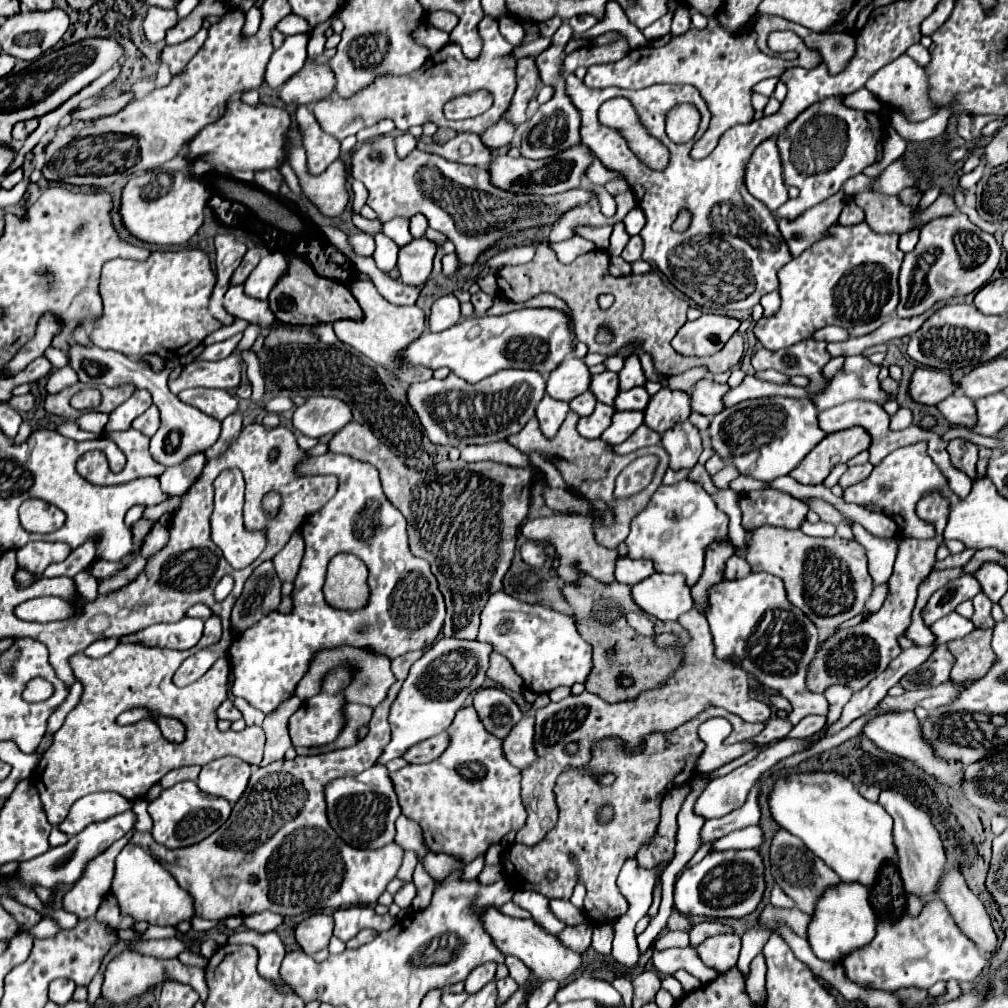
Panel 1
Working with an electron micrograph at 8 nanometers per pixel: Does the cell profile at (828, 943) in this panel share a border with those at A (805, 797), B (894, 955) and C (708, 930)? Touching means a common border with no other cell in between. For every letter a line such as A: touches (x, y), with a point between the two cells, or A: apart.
A: touches (856, 881)
B: touches (864, 945)
C: apart

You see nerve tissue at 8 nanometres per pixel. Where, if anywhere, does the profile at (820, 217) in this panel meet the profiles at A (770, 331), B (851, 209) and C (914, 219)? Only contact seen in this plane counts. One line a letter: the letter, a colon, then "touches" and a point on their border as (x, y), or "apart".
A: touches (816, 241)
B: touches (840, 212)
C: touches (844, 194)

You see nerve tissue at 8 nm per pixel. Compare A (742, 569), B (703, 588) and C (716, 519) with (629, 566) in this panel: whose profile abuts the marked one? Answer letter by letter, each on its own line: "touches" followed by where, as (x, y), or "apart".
A: apart
B: apart
C: touches (643, 558)

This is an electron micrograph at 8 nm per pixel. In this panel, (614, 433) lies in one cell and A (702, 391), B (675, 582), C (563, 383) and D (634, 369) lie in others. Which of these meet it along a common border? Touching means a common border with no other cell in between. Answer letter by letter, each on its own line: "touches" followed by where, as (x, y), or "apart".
A: apart
B: apart
C: apart
D: apart

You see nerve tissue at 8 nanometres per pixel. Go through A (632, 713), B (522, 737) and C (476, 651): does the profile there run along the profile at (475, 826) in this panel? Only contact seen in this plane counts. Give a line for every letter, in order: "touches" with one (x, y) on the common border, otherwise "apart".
A: touches (522, 802)
B: touches (507, 759)
C: touches (453, 718)

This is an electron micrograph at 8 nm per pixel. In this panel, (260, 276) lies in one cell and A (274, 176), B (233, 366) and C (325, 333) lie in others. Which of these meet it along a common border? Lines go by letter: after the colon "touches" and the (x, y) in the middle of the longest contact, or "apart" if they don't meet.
A: apart
B: apart
C: apart

